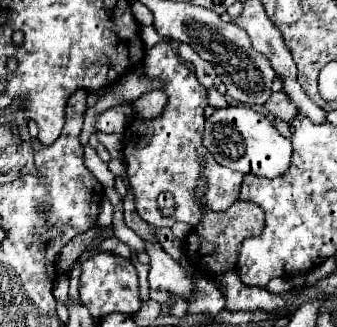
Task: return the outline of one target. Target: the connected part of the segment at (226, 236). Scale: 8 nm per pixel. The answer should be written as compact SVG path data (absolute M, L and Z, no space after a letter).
M238 199L226 211L218 211L218 213L212 209L206 209L200 223L184 239L186 241L186 259L192 265L194 273L208 275L216 283L216 287L222 289L220 287L222 275L226 273L226 269L236 267L242 241L252 235L258 235L262 229L264 229L264 213L258 205L254 205L250 201Z

